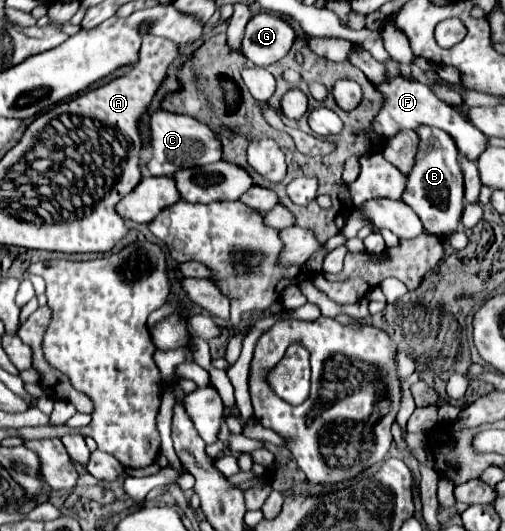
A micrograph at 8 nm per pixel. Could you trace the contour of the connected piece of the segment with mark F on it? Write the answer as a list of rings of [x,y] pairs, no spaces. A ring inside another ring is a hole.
[[[396,75],[396,77],[388,77],[380,83],[376,83],[374,87],[376,87],[376,91],[382,93],[384,103],[382,103],[378,115],[374,117],[371,127],[374,132],[384,138],[389,139],[404,129],[416,130],[416,127],[420,127],[420,125],[432,125],[432,127],[438,127],[438,129],[450,133],[452,139],[456,141],[460,153],[472,161],[476,161],[478,155],[486,149],[486,137],[476,127],[468,125],[468,121],[464,119],[462,113],[458,113],[456,109],[452,109],[450,105],[440,101],[430,91],[428,85],[424,85],[420,81],[410,81],[402,75]]]

